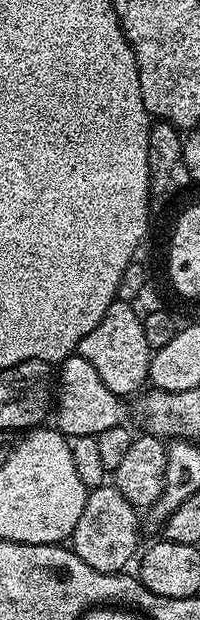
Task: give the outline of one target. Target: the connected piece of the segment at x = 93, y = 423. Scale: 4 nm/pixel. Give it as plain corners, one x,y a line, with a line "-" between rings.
73,353
58,365
56,371
56,394
54,397
55,426
60,433
73,439
78,436
97,436
106,429
123,426
130,415
125,403
112,390
106,388
102,379
95,372
94,365
79,353

